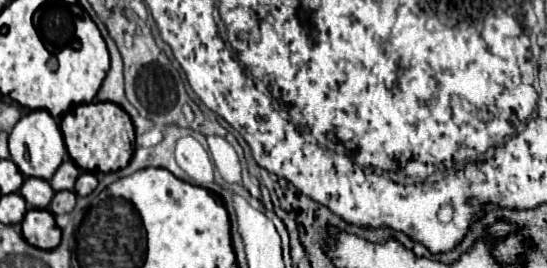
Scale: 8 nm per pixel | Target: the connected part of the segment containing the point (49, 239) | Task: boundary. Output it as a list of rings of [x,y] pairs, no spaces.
[[[30,209],[22,221],[24,239],[40,249],[54,249],[60,243],[60,227],[48,209]]]

